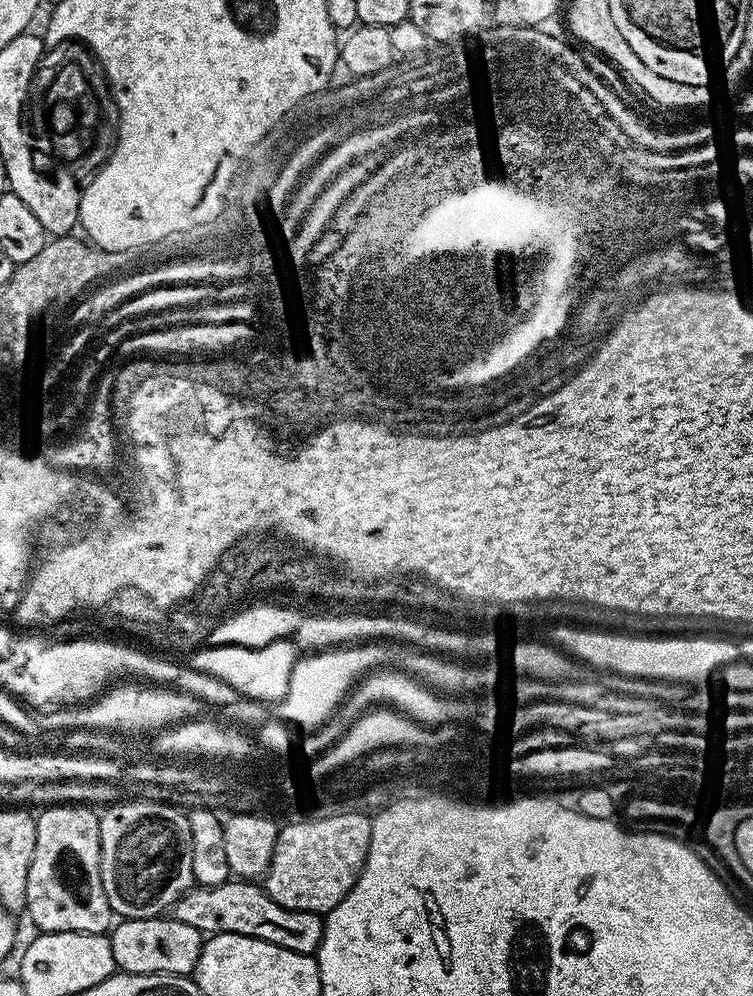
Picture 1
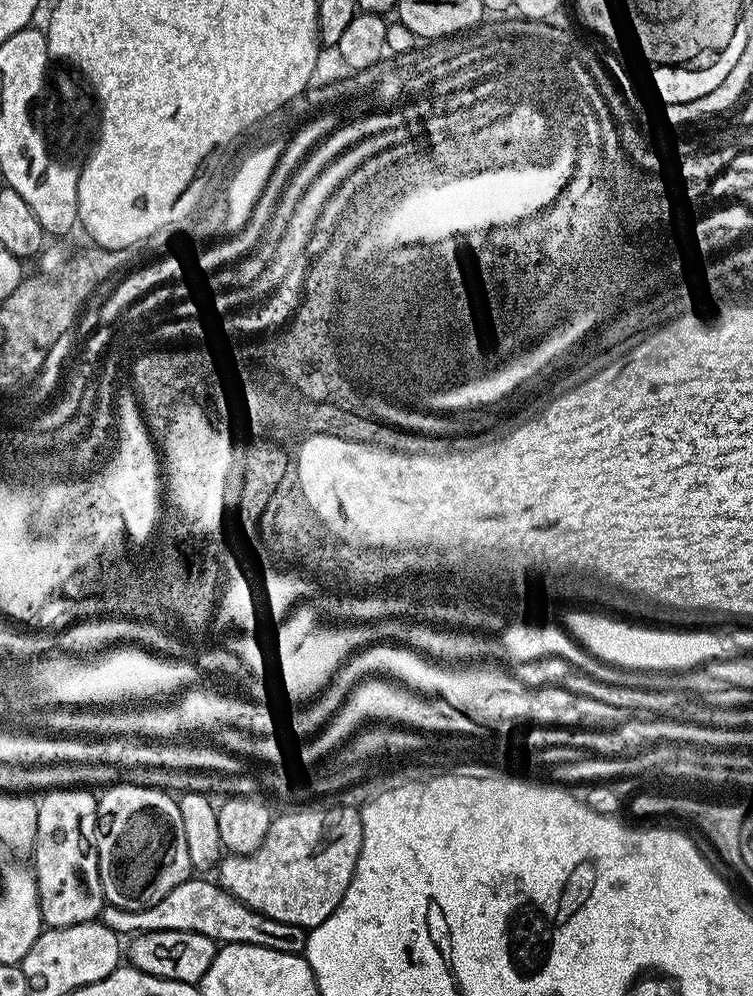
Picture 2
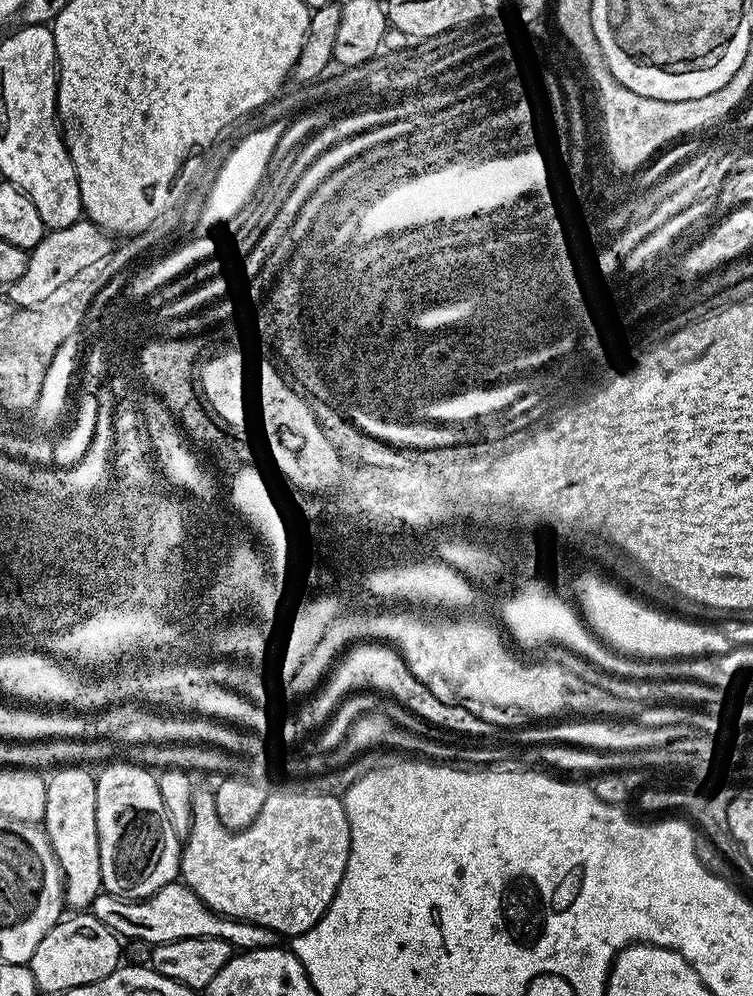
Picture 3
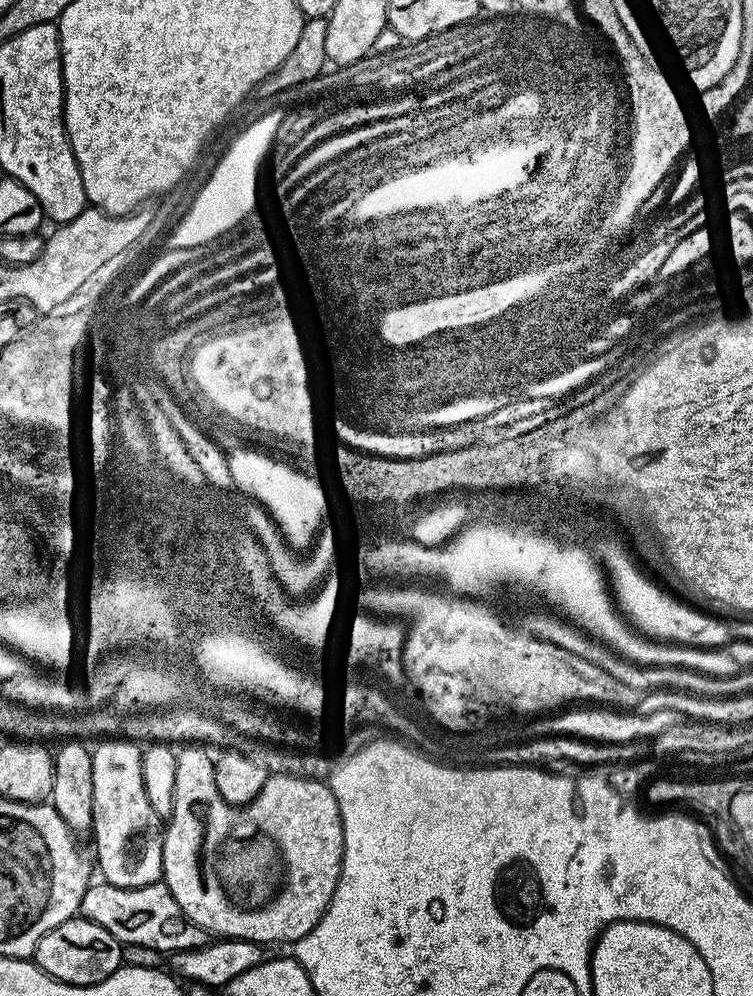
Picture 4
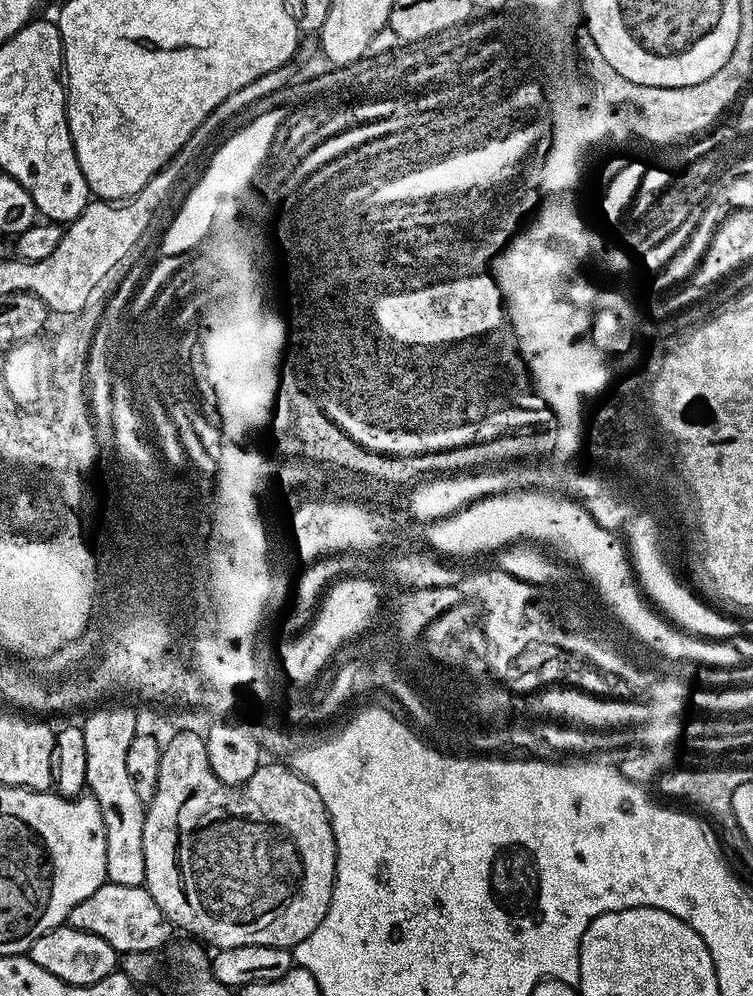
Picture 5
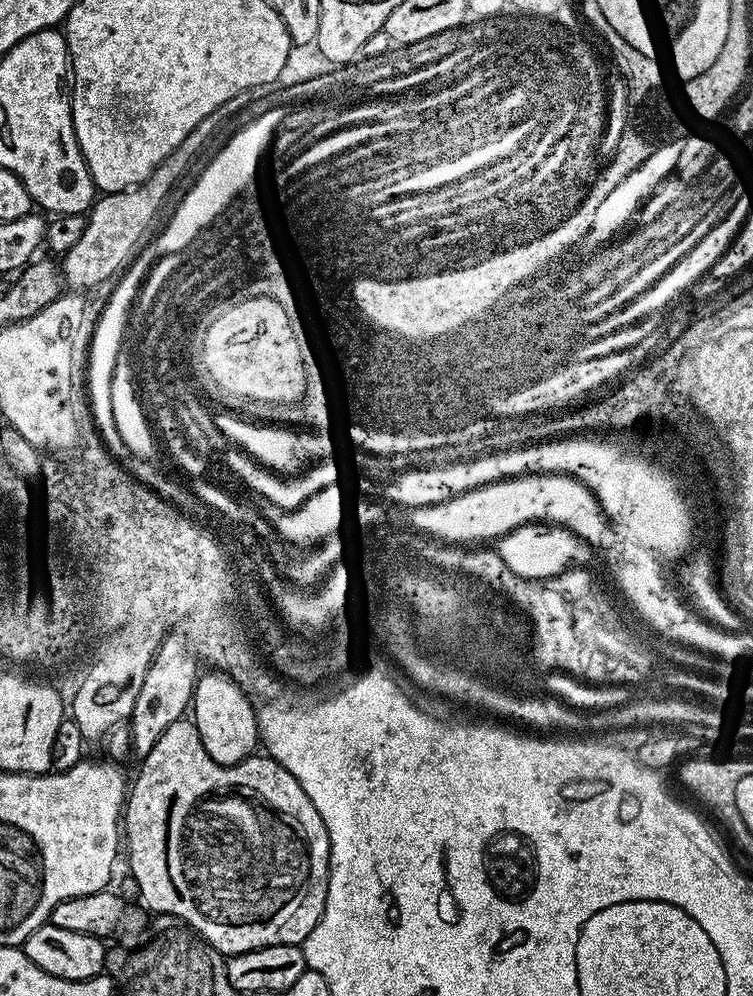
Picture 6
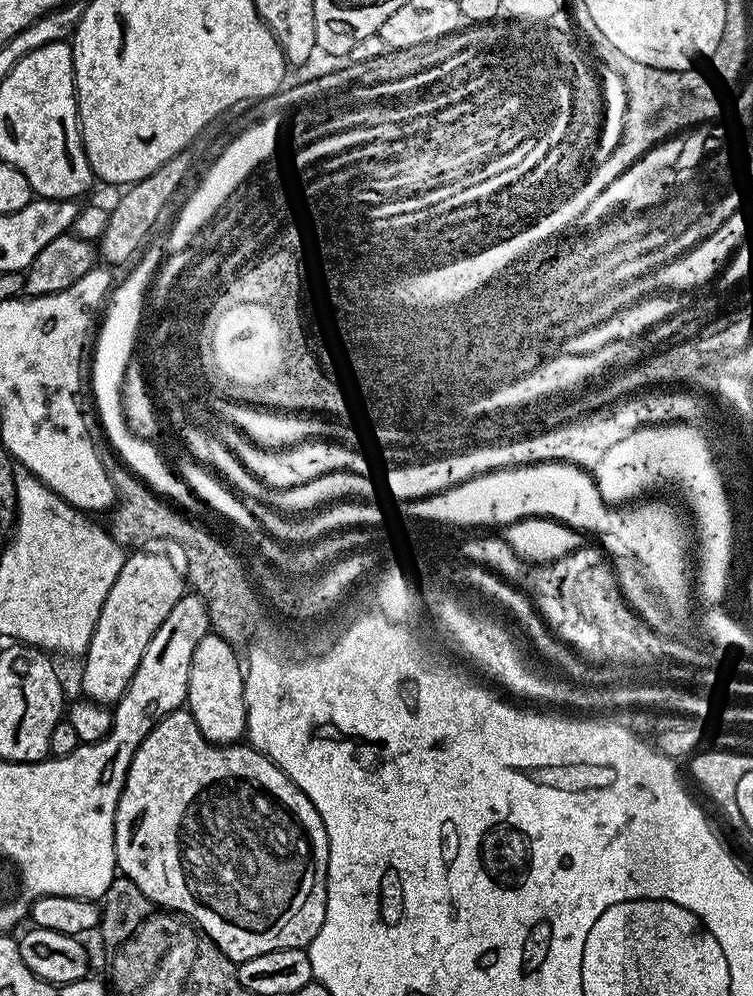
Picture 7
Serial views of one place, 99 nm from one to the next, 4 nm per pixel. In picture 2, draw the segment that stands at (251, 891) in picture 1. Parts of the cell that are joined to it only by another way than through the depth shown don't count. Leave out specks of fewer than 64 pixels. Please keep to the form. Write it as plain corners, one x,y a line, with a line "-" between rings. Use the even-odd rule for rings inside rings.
189,878
186,882
174,886
174,890
170,890
170,894
162,898
162,902
154,902
154,906
146,910
105,907
102,922
118,934
182,930
194,934
206,934
206,938
220,944
253,944
266,946
270,950
303,953
304,946
308,942
308,932
305,929
290,926
290,922
278,922
274,918
266,918
250,910
241,900
233,898
217,883
212,881
211,884
206,879
208,878

